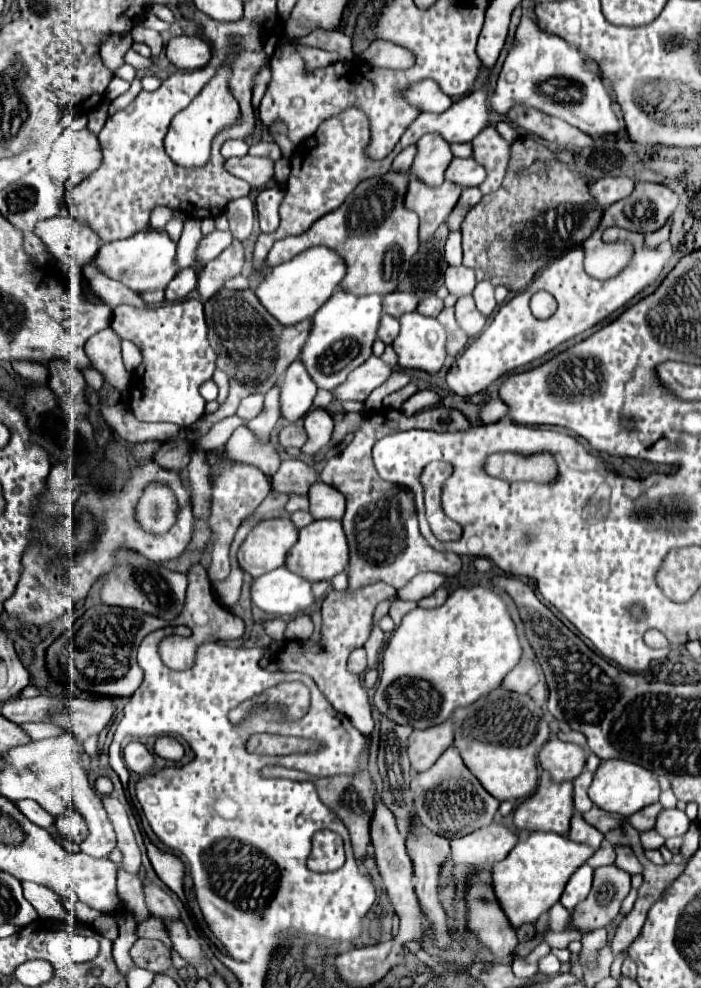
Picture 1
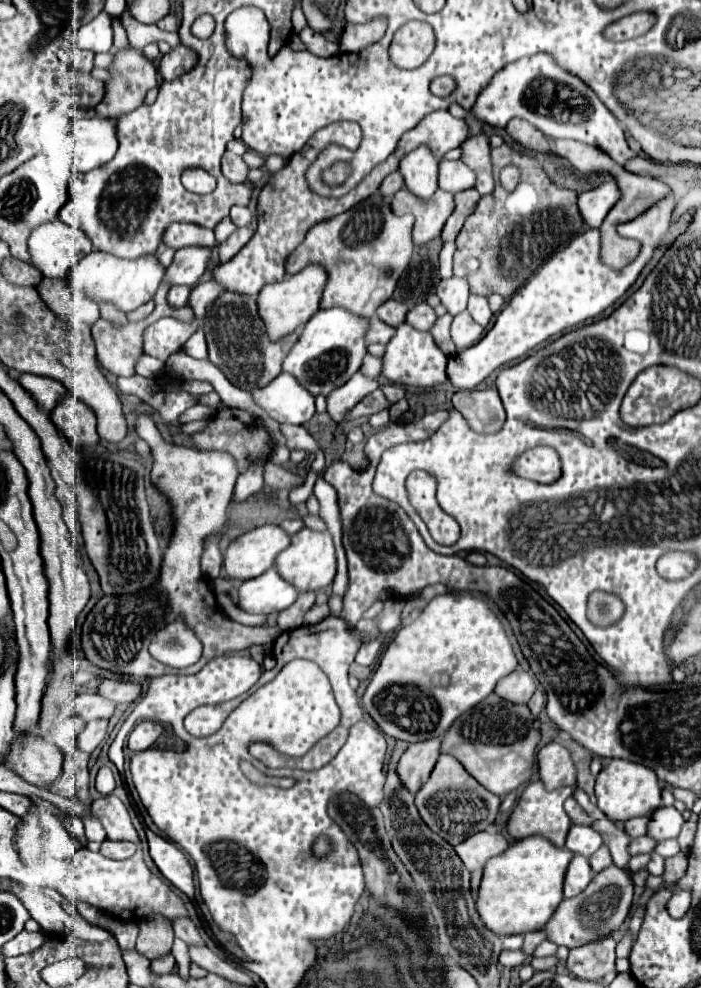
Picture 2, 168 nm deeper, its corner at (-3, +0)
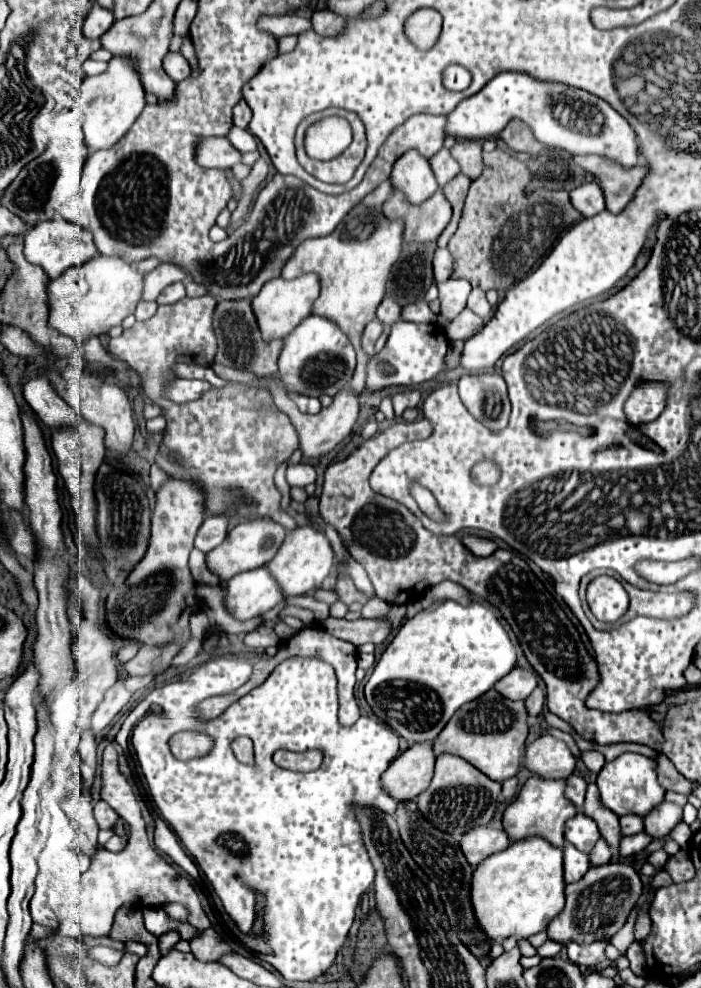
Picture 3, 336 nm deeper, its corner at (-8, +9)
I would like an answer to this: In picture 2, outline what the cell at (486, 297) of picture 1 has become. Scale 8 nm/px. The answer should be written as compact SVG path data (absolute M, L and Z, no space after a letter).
M471 294L471 296L469 296L469 306L467 306L467 310L471 312L473 320L479 322L481 326L487 326L489 320L491 320L491 316L493 316L487 298L485 298L485 296L477 296L477 294Z

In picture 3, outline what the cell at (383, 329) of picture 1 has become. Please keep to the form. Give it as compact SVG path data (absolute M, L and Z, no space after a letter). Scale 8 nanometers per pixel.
M376 319L366 325L366 329L364 329L364 333L362 333L362 349L364 349L366 355L376 355L374 345L376 345L382 329L384 329L384 325L382 325L380 321L376 321Z

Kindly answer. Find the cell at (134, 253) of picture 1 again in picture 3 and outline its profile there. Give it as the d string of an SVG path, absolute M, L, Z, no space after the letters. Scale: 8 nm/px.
M98 255L92 261L68 269L62 277L48 283L48 327L56 329L60 335L68 335L82 347L88 339L106 335L108 329L120 325L124 317L134 313L138 297L142 293L142 273L130 269L118 257Z

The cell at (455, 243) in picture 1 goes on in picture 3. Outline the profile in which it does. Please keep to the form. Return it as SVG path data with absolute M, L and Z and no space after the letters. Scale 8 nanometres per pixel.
M436 249L434 253L434 283L446 281L452 275L452 255L448 249Z

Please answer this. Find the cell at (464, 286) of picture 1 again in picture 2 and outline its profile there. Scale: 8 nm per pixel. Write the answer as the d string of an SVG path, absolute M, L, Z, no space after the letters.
M457 276L441 280L437 286L437 296L441 298L441 304L447 308L447 312L455 316L467 308L469 282L465 282L465 278L457 278Z

